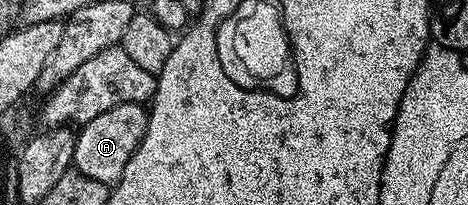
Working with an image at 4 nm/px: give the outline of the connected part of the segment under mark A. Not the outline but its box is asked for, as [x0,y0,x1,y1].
[73,104,149,186]

